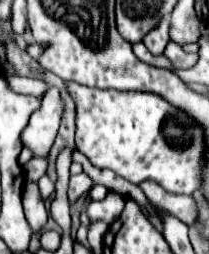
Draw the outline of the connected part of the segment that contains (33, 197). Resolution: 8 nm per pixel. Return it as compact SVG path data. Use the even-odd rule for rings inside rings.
M27 183L23 191L23 207L25 207L25 217L33 233L41 233L47 223L47 209L45 203L39 197L37 183Z

